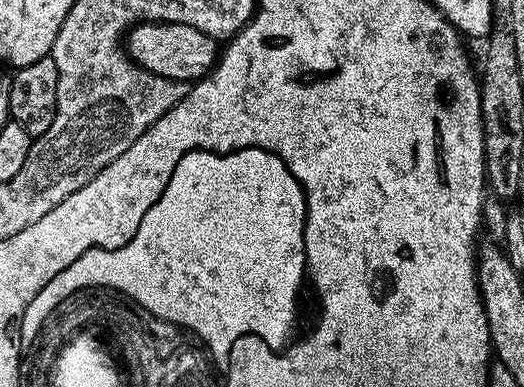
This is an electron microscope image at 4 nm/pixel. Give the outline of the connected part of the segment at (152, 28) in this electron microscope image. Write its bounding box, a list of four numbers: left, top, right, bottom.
[123,23,219,83]

